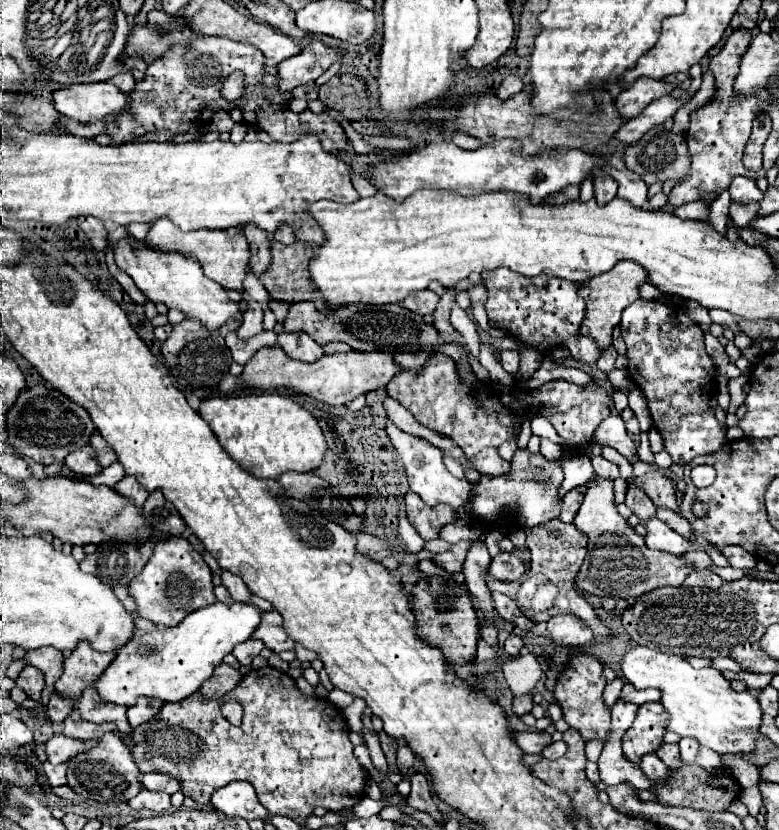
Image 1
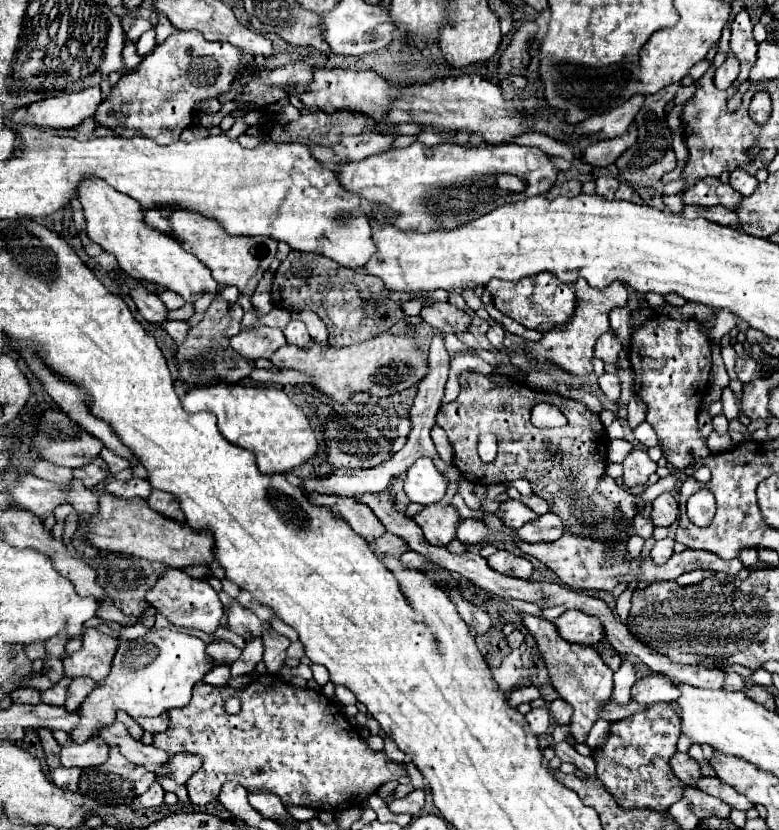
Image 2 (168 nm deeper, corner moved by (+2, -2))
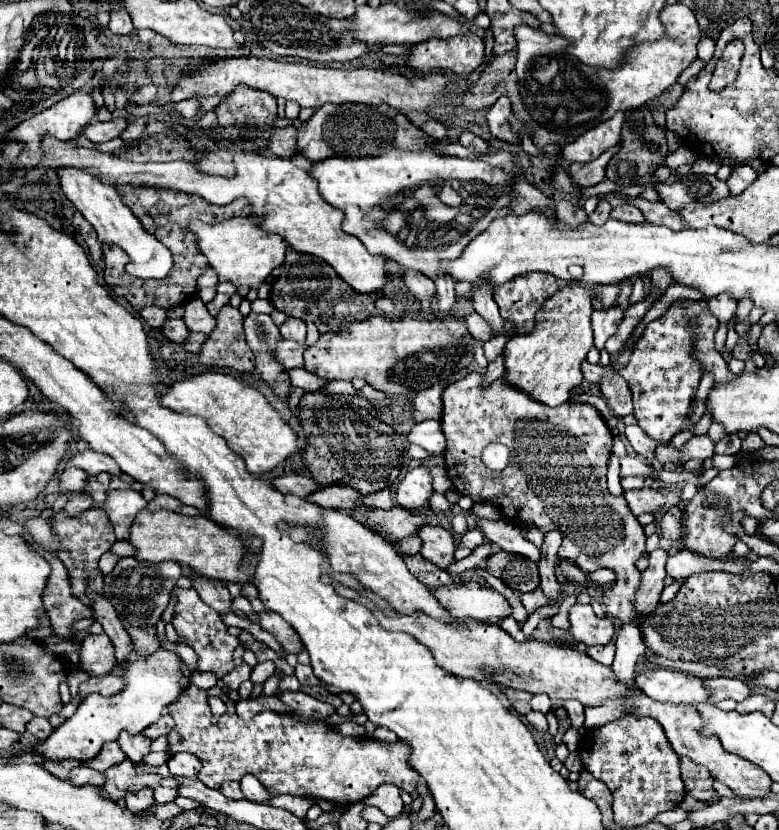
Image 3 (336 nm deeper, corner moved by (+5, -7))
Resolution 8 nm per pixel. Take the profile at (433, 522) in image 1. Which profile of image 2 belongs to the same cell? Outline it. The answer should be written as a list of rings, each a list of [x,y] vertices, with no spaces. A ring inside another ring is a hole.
[[[449,483],[446,495],[440,502],[435,502],[431,506],[425,506],[413,520],[419,524],[419,528],[425,534],[425,540],[433,546],[447,546],[457,532],[457,522],[459,516],[449,506],[449,502],[459,491],[458,483]]]

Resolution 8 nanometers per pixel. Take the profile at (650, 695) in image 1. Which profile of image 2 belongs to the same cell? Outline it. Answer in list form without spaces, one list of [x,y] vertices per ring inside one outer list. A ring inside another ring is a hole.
[[[645,676],[639,678],[631,690],[631,696],[643,704],[655,704],[655,702],[671,702],[679,698],[679,688],[675,686],[673,680],[665,678],[665,676]]]

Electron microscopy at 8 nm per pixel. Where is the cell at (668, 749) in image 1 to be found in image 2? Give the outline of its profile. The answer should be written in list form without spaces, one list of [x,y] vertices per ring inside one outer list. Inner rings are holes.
[[[677,752],[671,758],[671,768],[673,768],[675,776],[681,782],[685,782],[685,786],[697,786],[697,780],[701,778],[701,772],[699,772],[699,764],[689,754]]]

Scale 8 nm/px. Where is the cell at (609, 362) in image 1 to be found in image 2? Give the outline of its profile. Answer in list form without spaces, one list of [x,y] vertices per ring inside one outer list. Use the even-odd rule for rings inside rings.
[[[613,330],[605,332],[605,334],[597,340],[597,344],[595,344],[595,356],[601,358],[603,362],[615,364],[619,352],[621,352],[621,340],[615,336]]]

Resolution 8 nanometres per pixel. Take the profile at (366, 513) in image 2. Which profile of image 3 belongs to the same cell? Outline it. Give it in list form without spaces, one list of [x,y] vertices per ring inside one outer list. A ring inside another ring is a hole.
[[[394,507],[392,511],[368,509],[364,511],[364,521],[376,529],[386,541],[400,541],[402,537],[414,535],[420,525],[426,523],[424,515],[406,511],[402,507]]]

